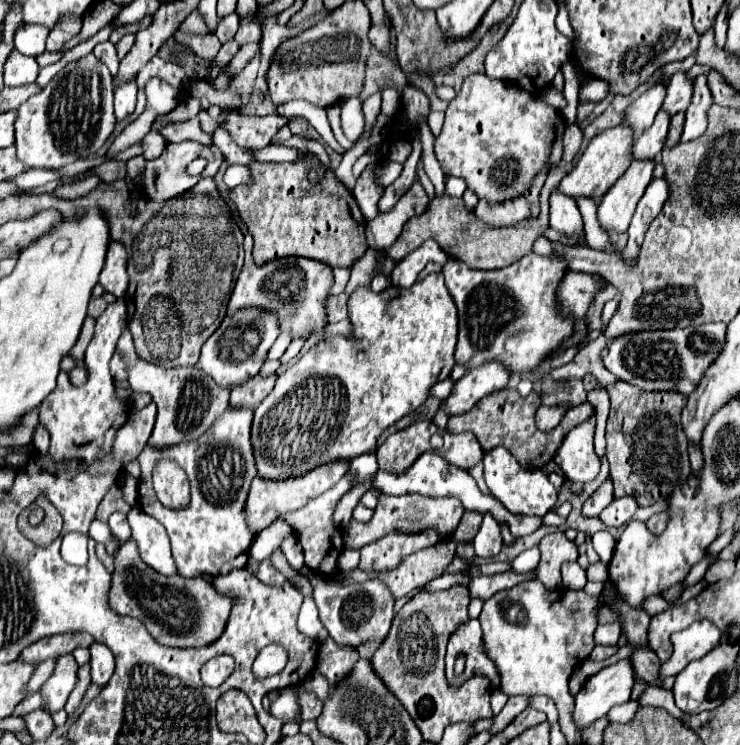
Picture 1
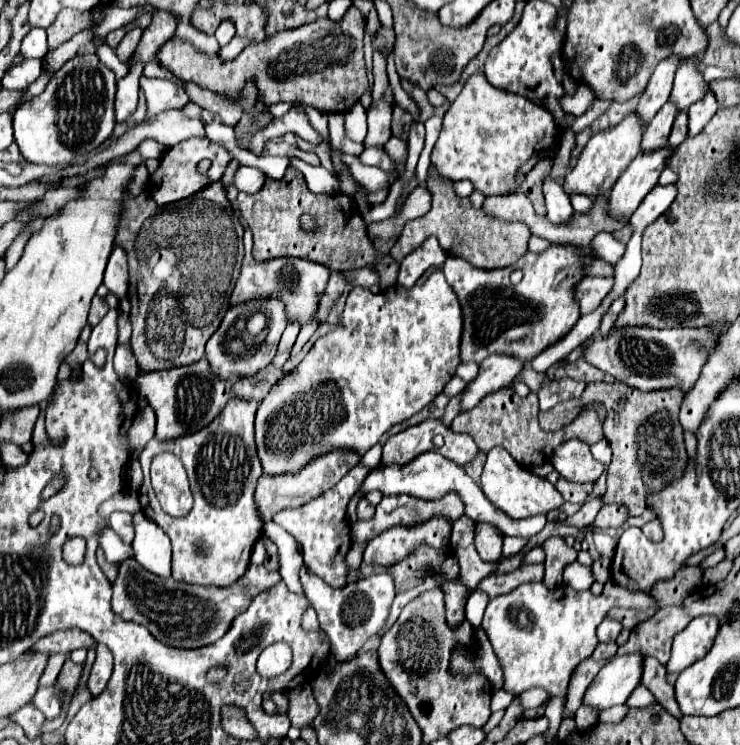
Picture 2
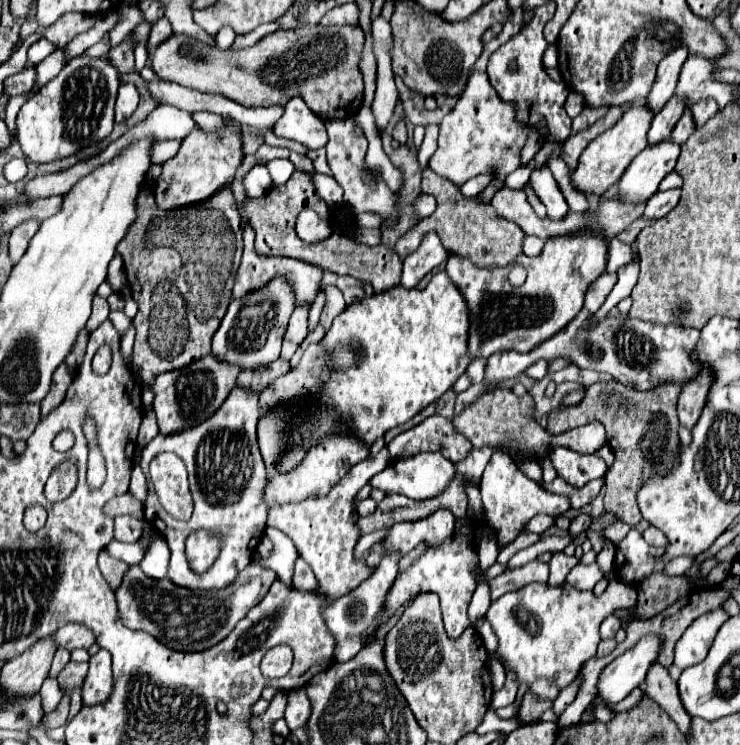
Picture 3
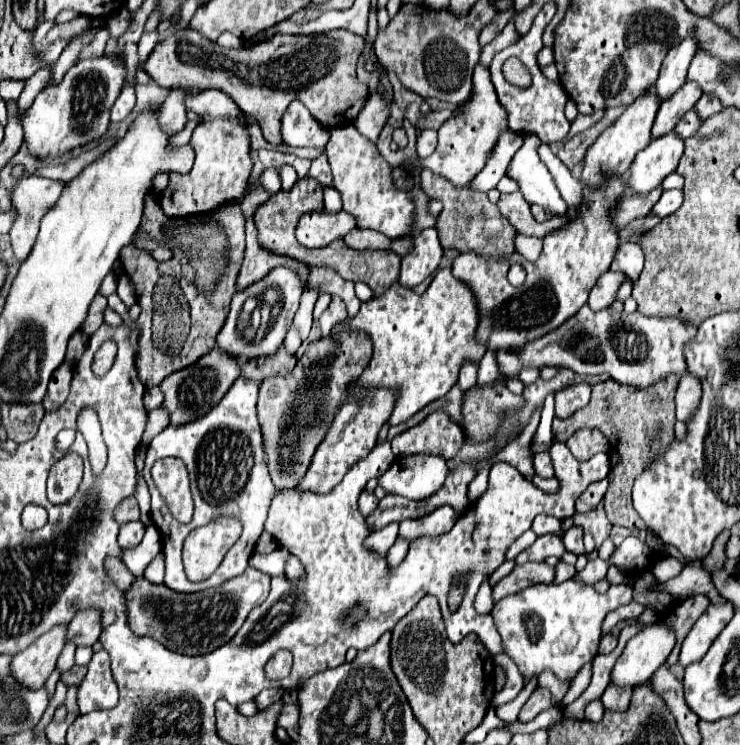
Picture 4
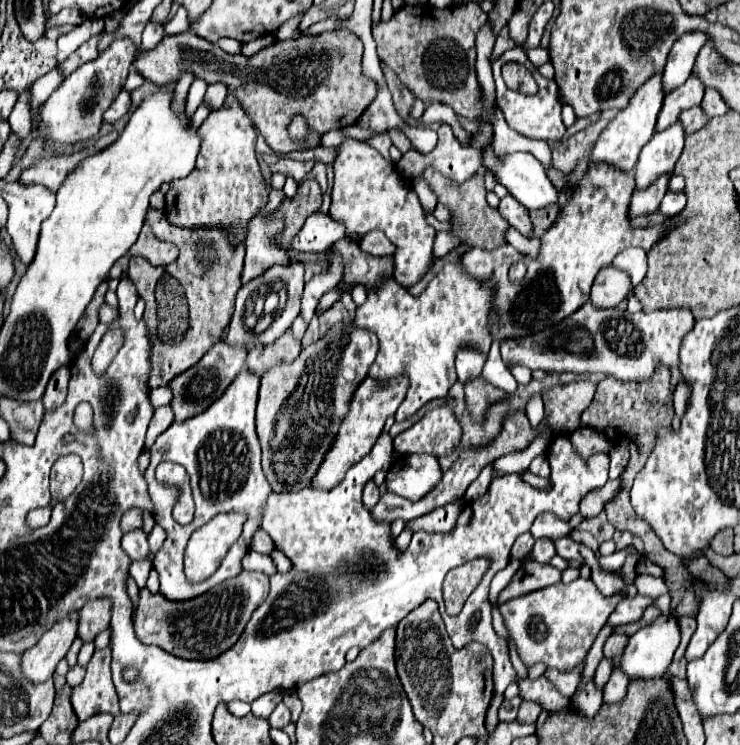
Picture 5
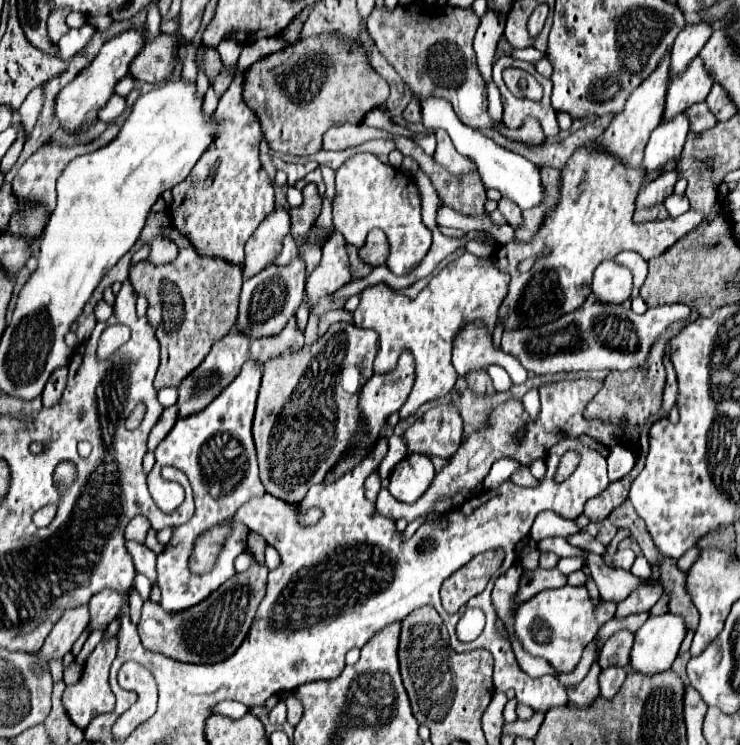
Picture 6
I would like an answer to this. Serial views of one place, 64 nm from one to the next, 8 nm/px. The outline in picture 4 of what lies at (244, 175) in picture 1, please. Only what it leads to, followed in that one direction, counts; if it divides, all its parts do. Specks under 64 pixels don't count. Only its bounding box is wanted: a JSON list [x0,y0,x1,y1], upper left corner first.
[254,170,280,194]

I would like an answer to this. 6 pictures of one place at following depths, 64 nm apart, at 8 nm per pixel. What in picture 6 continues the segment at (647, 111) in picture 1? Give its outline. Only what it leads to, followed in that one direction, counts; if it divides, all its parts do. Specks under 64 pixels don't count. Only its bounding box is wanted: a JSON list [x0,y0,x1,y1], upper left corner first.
[670,22,712,80]

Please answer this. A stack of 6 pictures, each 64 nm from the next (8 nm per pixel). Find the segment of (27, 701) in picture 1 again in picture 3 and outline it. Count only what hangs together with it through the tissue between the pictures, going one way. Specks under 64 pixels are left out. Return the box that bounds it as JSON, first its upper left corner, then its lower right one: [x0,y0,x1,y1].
[40,678,62,714]

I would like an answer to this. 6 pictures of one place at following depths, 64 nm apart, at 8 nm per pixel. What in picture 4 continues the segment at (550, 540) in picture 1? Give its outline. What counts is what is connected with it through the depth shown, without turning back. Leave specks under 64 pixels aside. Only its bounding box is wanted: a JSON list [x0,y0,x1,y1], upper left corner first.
[554,560,576,584]

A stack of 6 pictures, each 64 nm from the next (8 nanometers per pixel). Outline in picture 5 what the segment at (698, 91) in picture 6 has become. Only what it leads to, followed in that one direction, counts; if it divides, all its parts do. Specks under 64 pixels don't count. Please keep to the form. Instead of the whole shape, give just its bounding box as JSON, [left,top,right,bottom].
[656,76,704,130]

